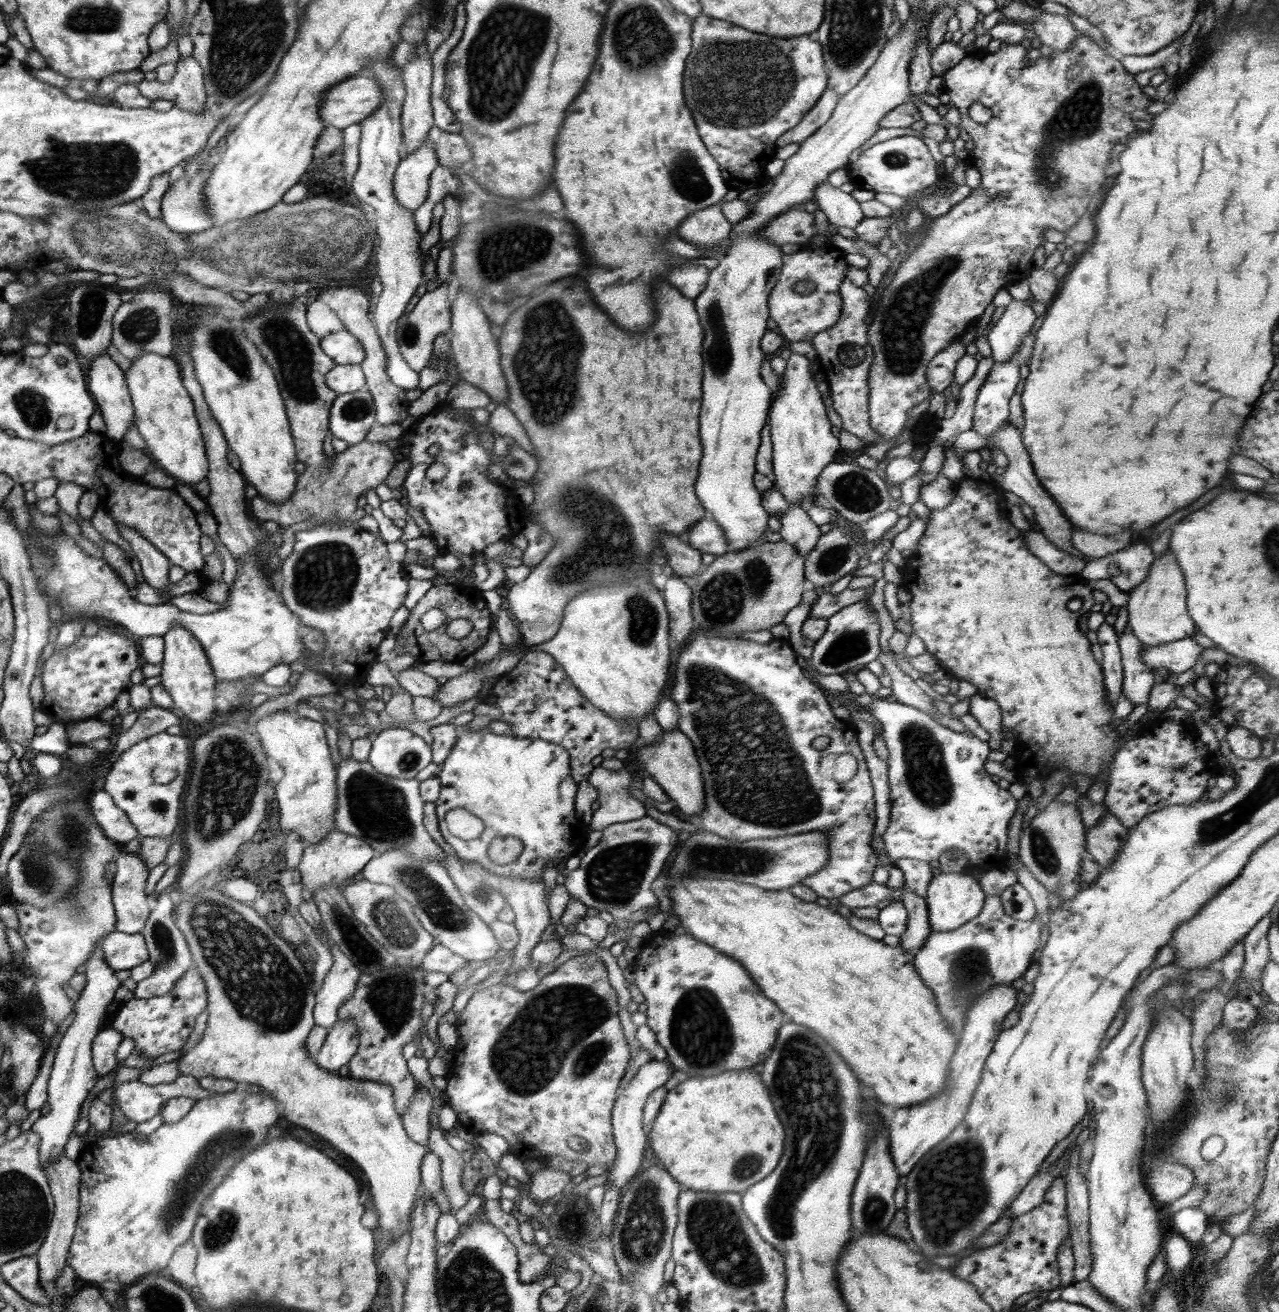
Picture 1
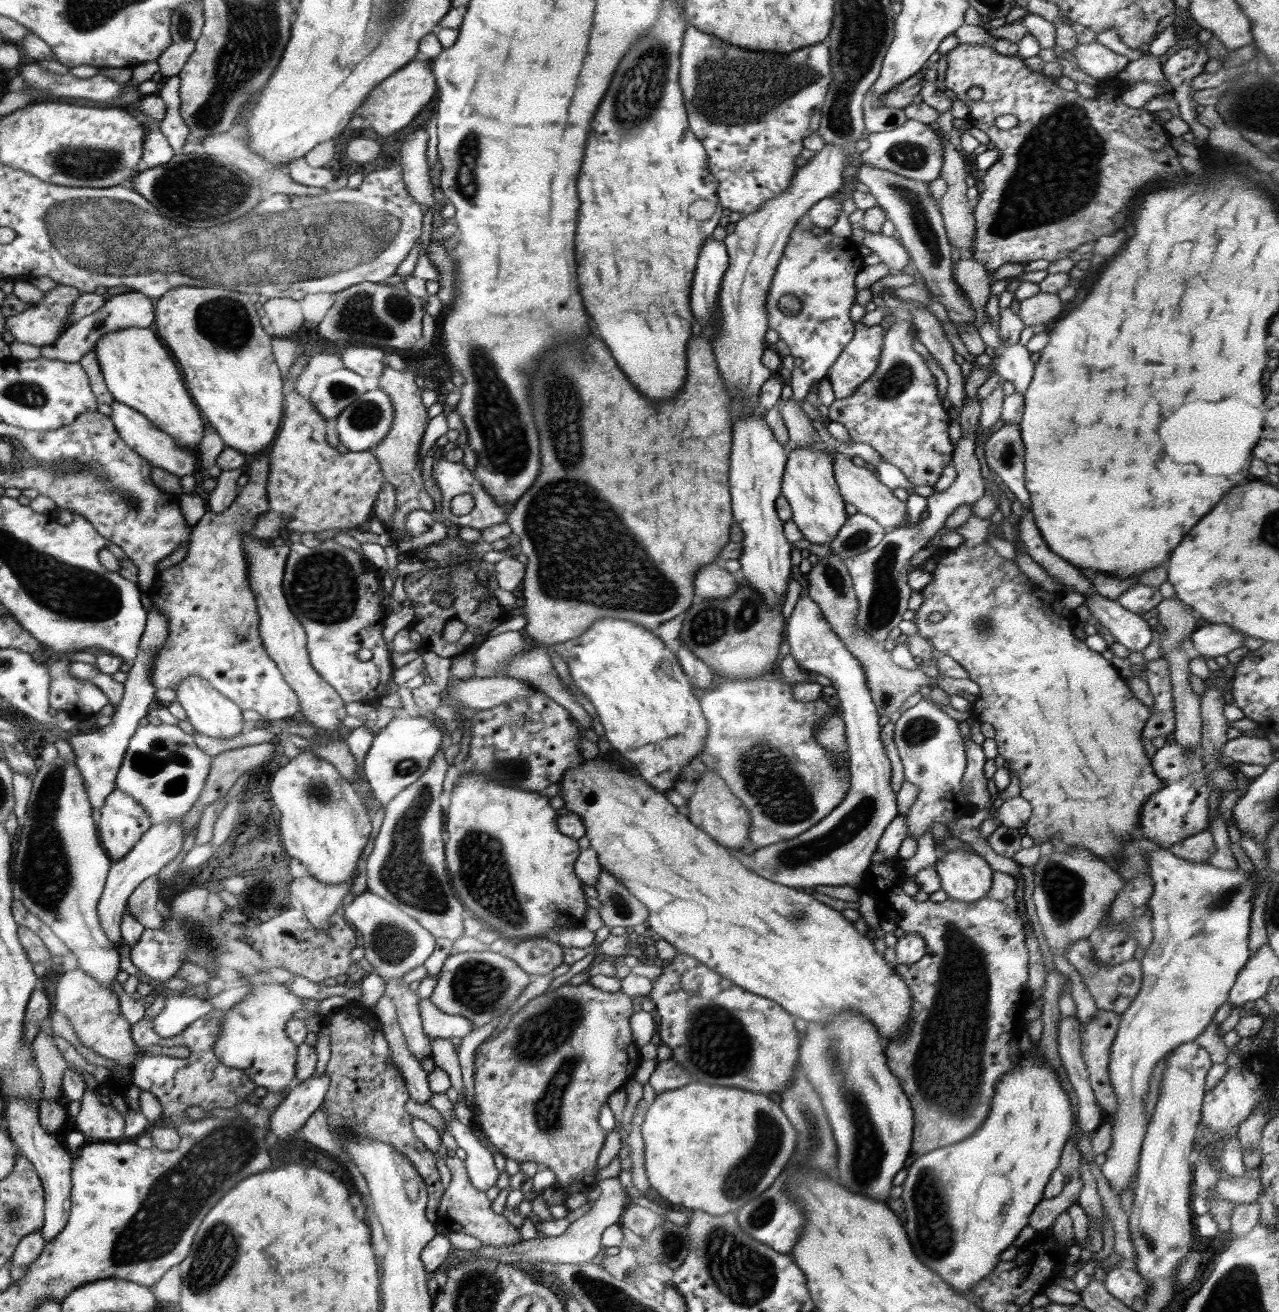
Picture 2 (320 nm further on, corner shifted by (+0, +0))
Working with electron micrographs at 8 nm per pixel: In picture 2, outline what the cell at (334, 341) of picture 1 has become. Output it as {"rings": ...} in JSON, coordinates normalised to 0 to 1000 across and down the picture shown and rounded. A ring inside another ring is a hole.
{"rings":[[[274,264],[267,269],[269,280],[278,284],[284,287],[297,288],[299,284],[300,267],[289,264]]]}

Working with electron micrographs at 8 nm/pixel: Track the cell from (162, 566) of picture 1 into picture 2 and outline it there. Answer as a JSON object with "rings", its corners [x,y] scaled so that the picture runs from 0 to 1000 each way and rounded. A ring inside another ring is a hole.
{"rings":[[[116,461],[115,476],[110,485],[107,501],[100,512],[100,517],[96,521],[96,531],[87,546],[88,550],[71,559],[62,558],[52,563],[52,566],[57,570],[59,577],[59,584],[62,586],[63,591],[65,593],[71,616],[79,616],[82,608],[91,601],[91,592],[100,570],[101,564],[106,559],[108,550],[116,544],[120,537],[123,537],[120,530],[122,524],[118,519],[118,508],[121,498],[128,491],[131,482],[133,482],[133,478],[131,478],[130,469],[127,469],[121,462]]]}

